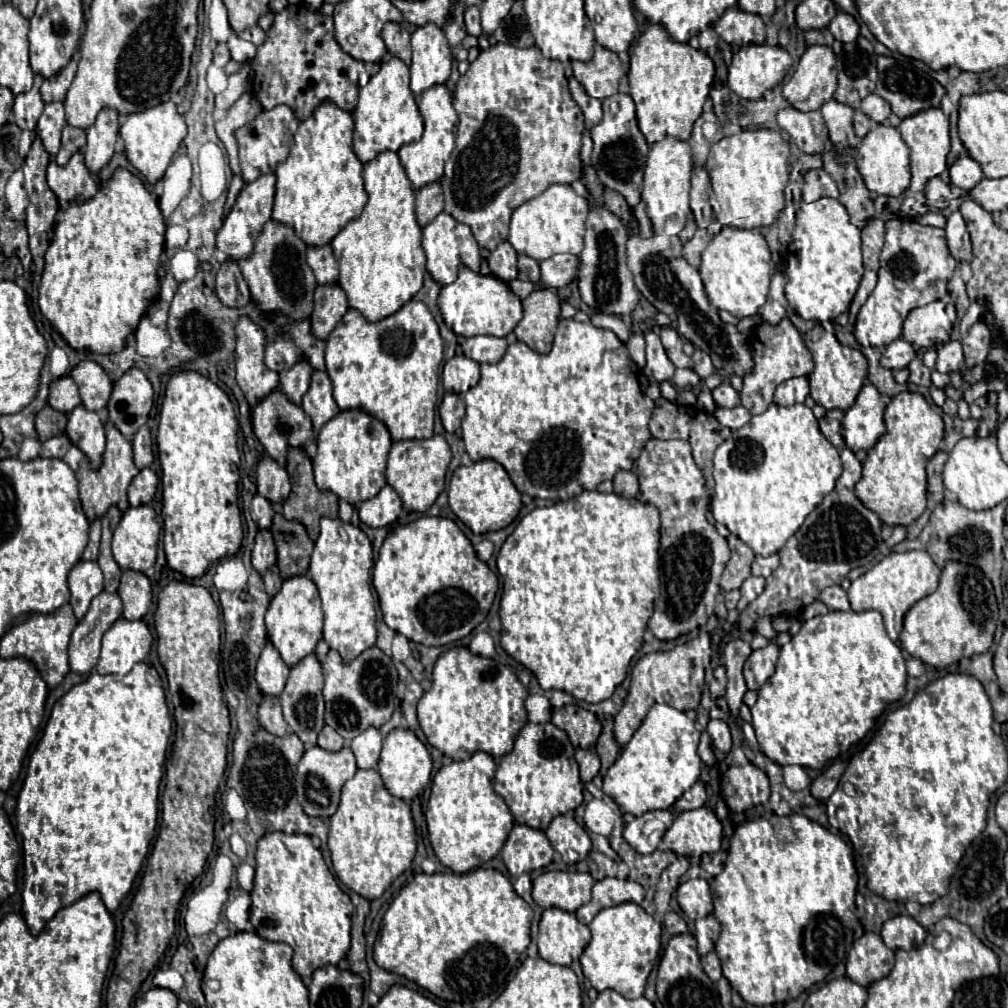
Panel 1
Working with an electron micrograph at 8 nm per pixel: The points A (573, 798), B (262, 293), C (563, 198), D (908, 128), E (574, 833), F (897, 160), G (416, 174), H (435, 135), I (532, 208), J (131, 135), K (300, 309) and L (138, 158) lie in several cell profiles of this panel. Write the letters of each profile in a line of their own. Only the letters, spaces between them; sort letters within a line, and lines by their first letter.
A
B K
C I
D
E
F
G H
J L

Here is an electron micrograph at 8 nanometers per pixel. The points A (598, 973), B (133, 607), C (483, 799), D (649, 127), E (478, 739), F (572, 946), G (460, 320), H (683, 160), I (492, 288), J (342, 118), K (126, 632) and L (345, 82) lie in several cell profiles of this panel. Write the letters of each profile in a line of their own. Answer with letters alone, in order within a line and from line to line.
A
B
C
D
E
F
G I
H
J
K
L

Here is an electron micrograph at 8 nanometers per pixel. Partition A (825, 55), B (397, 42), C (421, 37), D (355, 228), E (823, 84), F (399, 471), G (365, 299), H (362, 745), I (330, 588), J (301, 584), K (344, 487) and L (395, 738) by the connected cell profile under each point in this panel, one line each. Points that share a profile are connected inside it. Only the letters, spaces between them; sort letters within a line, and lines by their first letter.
A E
B
C
D G
F
H
I
J
K
L

